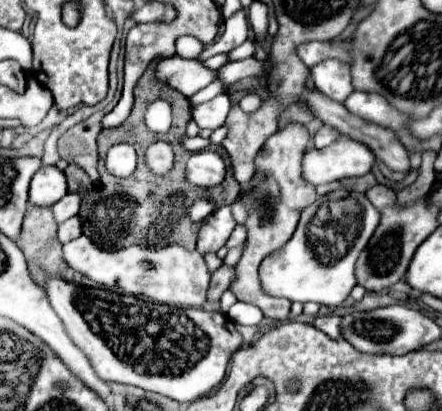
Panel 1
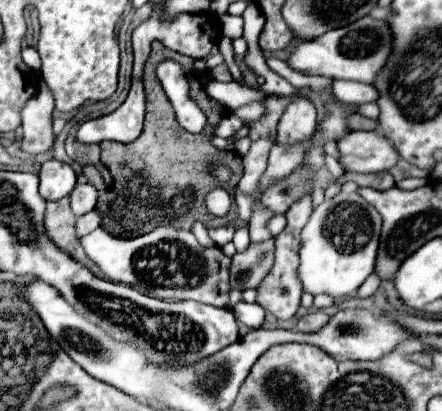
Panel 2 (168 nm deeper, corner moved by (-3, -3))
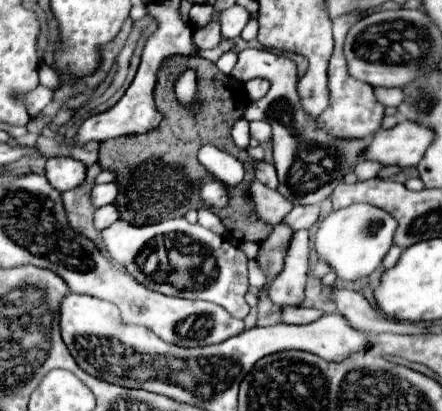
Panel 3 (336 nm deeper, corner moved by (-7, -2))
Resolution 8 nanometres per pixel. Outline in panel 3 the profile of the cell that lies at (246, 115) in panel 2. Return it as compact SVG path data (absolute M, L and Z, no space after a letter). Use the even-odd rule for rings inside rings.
M244 49L238 53L238 63L232 71L234 79L254 79L264 77L270 81L269 92L257 101L248 101L244 119L258 121L264 119L274 131L274 165L278 171L280 191L294 205L316 205L322 203L360 161L360 151L364 151L368 139L332 139L326 131L316 127L316 117L304 115L298 95L298 69L288 57L274 55L266 49Z

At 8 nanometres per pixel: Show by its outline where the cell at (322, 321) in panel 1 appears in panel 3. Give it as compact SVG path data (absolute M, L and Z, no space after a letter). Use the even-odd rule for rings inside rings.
M282 307L282 323L292 325L304 325L312 323L322 317L322 311L318 309L306 309L306 307Z

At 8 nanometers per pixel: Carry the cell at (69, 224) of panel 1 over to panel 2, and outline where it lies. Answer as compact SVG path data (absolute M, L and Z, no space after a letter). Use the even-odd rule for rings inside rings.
M92 210L92 212L88 212L88 214L78 218L78 222L76 222L76 236L82 238L82 236L90 234L92 230L96 230L98 226L100 226L100 216L98 216L98 212Z

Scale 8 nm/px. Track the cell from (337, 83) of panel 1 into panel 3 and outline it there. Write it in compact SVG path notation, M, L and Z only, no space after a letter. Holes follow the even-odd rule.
M376 87L376 97L382 105L386 107L398 107L404 101L404 91L402 89L386 89L386 87Z

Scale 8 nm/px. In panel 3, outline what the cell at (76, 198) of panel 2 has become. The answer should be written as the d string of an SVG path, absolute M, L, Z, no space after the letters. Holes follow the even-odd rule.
M106 183L106 185L96 185L96 187L92 189L90 199L92 199L92 203L94 203L96 207L102 207L102 205L114 203L116 195L118 195L116 183Z

